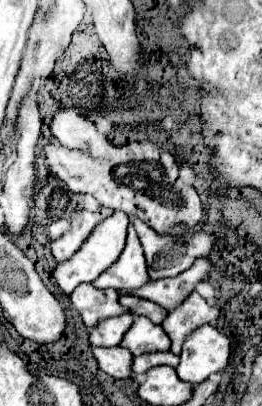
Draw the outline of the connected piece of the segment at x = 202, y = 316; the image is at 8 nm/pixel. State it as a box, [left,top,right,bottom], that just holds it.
[162,292,218,356]

